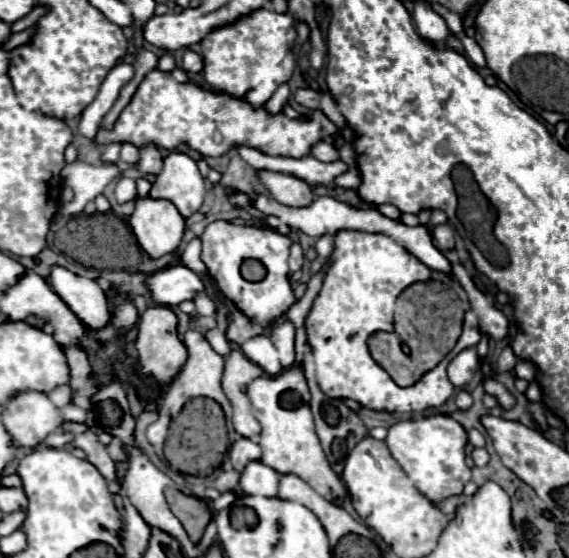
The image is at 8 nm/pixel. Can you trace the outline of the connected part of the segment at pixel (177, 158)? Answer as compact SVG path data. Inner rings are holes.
M170 152L164 158L164 168L150 188L150 198L170 200L184 218L200 210L204 202L204 178L196 162L180 152Z

